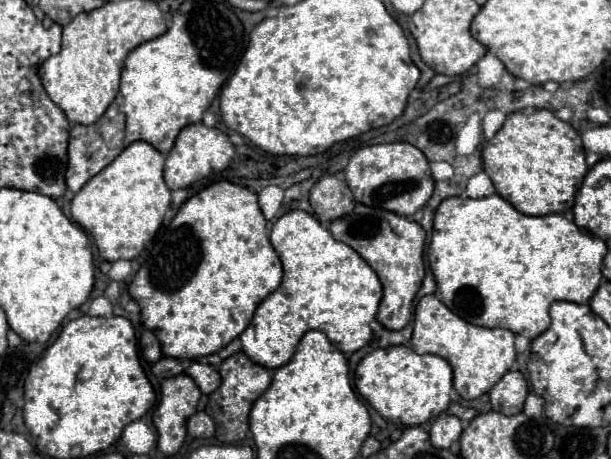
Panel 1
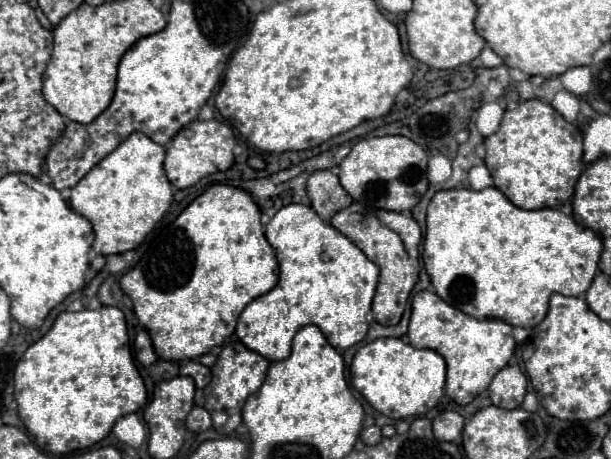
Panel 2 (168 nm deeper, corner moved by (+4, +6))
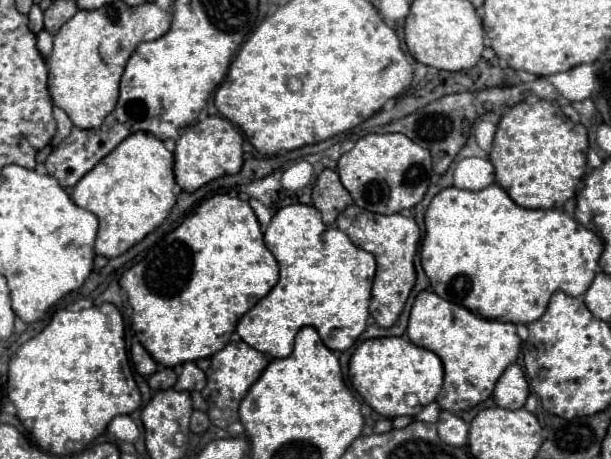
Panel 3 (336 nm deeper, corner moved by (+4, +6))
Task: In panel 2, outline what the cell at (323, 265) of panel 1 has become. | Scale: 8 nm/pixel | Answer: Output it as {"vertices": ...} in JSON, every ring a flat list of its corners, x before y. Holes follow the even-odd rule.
{"vertices":[[301,203,279,209,265,227,265,237,279,261,279,283,243,309,237,321,237,337,243,345,267,361,281,361,291,353,293,335,309,323,315,323,335,349,359,343,367,335,367,313,371,311,379,267,343,233,323,223,311,207]]}

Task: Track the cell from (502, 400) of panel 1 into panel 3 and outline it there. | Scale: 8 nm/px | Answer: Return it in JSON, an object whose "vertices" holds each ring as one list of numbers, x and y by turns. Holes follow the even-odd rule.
{"vertices":[[509,365,497,379,493,399,503,409,521,409,529,395,529,383,519,365]]}

